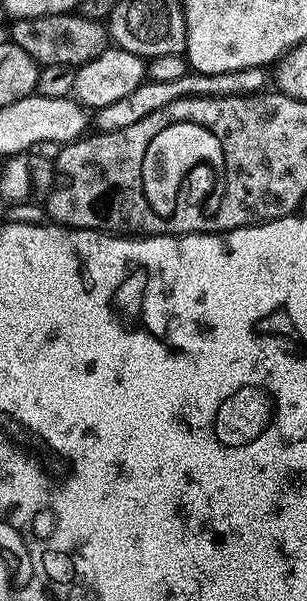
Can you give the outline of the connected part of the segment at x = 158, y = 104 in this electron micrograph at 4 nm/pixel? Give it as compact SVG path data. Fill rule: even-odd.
M243 68L233 72L222 74L210 74L204 76L201 72L192 72L189 75L178 78L178 82L154 82L145 79L143 84L134 86L131 94L125 94L118 98L118 102L110 102L110 106L102 106L95 109L96 132L113 132L114 130L126 130L126 126L134 126L134 122L142 122L142 118L154 114L154 110L160 110L162 106L168 106L174 100L180 100L183 96L249 96L253 92L261 91L265 87L264 70L259 68Z

